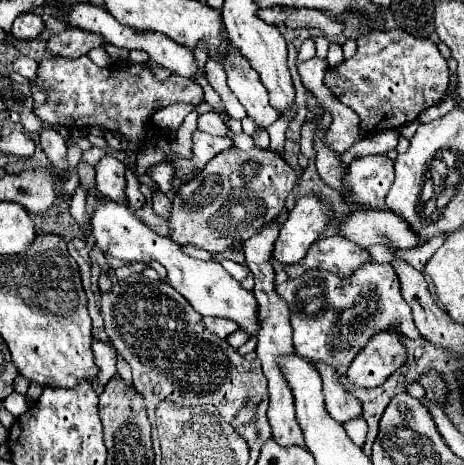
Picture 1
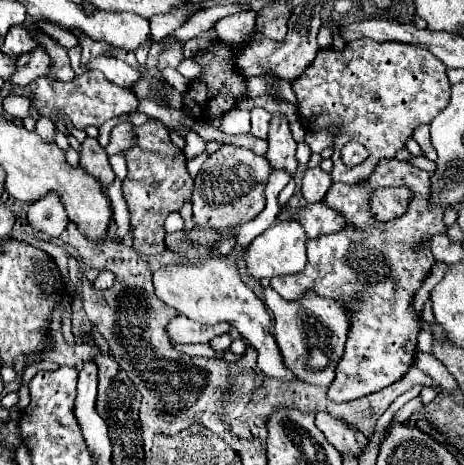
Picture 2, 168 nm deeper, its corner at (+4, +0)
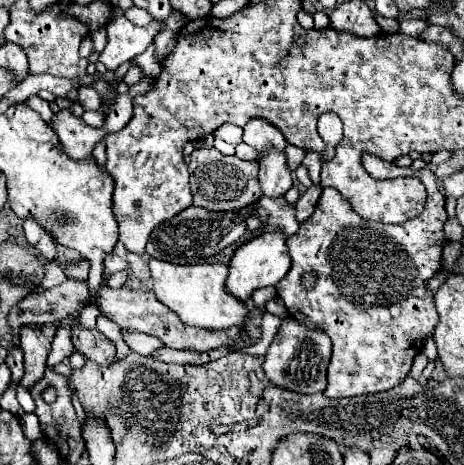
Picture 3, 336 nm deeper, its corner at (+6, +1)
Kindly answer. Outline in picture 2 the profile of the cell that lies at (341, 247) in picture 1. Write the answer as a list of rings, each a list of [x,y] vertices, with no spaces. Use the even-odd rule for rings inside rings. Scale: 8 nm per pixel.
[[[396,158],[380,160],[370,178],[362,184],[332,184],[324,202],[342,212],[348,224],[360,228],[364,234],[352,234],[346,230],[310,238],[306,242],[306,268],[290,276],[272,278],[270,286],[284,300],[300,298],[306,288],[336,300],[350,300],[352,294],[364,296],[364,306],[354,308],[352,312],[346,350],[336,368],[336,378],[328,388],[328,398],[334,402],[350,402],[386,388],[404,376],[414,362],[418,326],[416,312],[410,308],[410,302],[434,264],[434,256],[428,250],[420,250],[420,244],[432,234],[446,232],[442,210],[430,208],[426,202],[428,192],[430,172],[424,172],[408,162],[398,162]],[[388,186],[406,186],[412,194],[416,194],[416,208],[408,208],[404,218],[380,222],[374,220],[374,214],[368,210],[368,200],[378,188]]]

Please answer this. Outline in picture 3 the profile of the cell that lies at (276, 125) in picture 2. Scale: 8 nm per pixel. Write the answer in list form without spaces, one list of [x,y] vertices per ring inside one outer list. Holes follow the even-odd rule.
[[[270,147],[262,155],[258,179],[262,185],[262,193],[266,197],[286,195],[286,191],[292,187],[292,177],[290,177],[290,169],[286,165],[286,157],[282,151],[276,151]]]

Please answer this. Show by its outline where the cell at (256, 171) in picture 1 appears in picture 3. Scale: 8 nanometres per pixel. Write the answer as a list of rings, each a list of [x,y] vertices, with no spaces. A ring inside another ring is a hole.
[[[214,147],[196,149],[192,153],[190,169],[190,189],[194,195],[194,205],[210,209],[210,211],[232,211],[256,203],[262,197],[262,189],[258,183],[258,163],[248,163],[238,157],[222,155]]]

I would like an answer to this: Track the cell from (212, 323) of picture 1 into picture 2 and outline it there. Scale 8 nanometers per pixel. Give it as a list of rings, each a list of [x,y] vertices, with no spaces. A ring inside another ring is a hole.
[[[178,316],[174,318],[168,326],[168,336],[176,342],[176,344],[192,344],[192,342],[210,342],[214,336],[224,334],[224,322],[216,324],[216,326],[206,326],[206,324],[198,324],[196,320],[190,320],[186,316]]]

